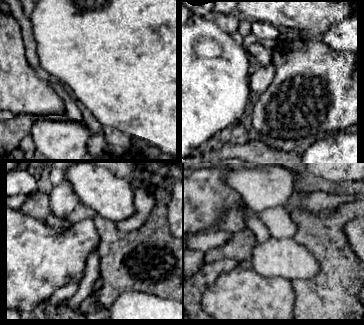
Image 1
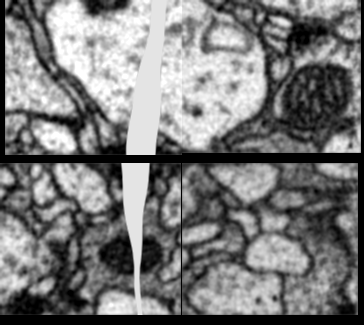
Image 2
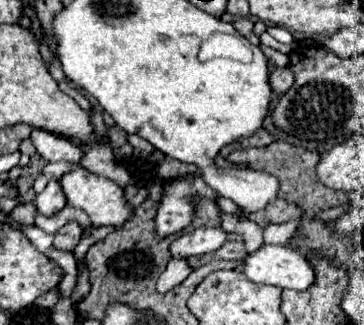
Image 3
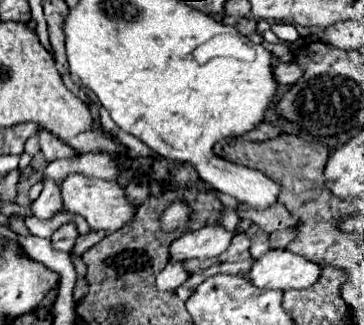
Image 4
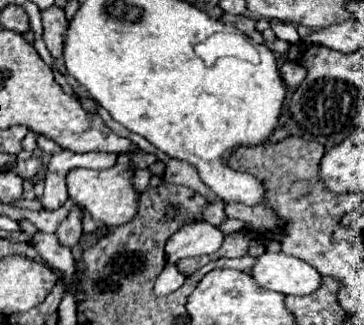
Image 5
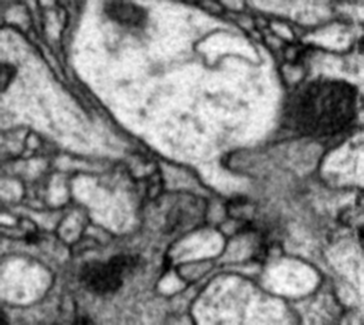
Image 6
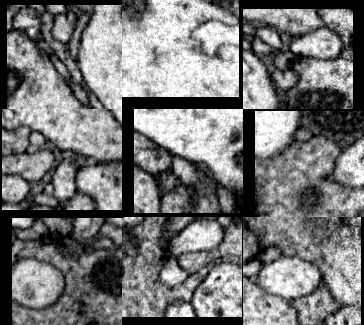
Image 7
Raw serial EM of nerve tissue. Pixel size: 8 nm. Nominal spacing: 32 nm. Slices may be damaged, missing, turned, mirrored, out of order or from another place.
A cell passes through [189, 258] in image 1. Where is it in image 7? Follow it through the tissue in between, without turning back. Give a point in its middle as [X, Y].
[172, 275]

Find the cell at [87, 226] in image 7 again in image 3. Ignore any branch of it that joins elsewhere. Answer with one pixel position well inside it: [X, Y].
[68, 237]

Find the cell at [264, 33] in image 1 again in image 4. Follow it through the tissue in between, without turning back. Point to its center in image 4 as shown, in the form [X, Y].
[286, 32]

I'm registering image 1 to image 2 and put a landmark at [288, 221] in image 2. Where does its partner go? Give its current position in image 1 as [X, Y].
[299, 227]

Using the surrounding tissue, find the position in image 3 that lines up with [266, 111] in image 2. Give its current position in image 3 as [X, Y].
[262, 123]

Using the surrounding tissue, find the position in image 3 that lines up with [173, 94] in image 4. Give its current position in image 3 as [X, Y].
[181, 96]

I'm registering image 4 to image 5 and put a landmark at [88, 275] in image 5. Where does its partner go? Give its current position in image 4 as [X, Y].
[87, 272]

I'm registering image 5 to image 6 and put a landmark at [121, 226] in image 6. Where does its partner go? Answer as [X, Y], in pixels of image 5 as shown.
[122, 216]

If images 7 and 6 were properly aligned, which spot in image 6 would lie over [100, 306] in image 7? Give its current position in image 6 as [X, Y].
[88, 305]

